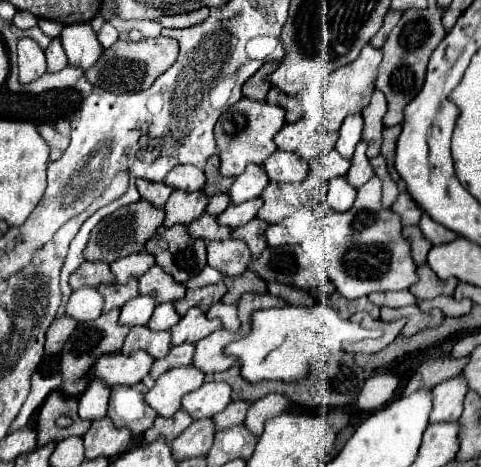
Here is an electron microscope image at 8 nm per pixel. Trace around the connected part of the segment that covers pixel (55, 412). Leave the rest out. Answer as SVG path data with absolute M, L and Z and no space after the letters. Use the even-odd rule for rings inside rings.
M53 391L47 401L43 403L37 419L37 433L39 433L39 445L45 445L49 441L61 441L65 437L85 435L91 427L91 421L83 421L77 415L77 397L63 395L63 391Z

